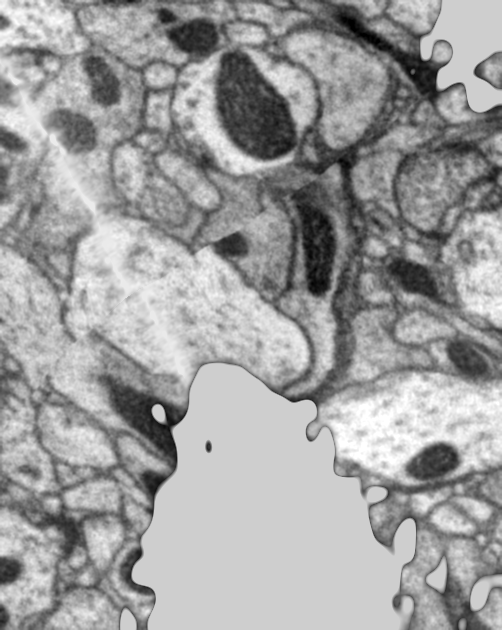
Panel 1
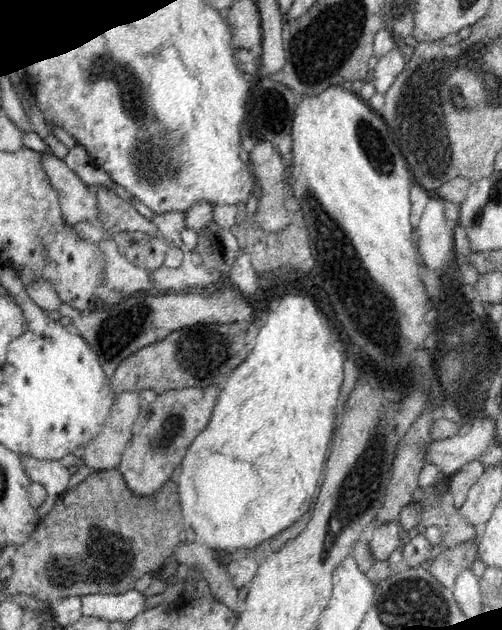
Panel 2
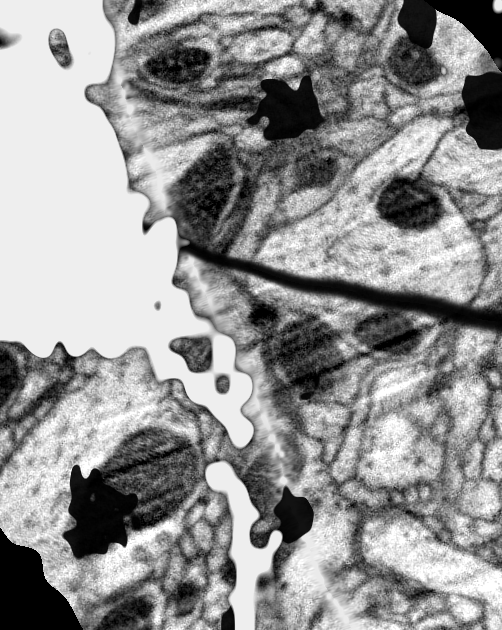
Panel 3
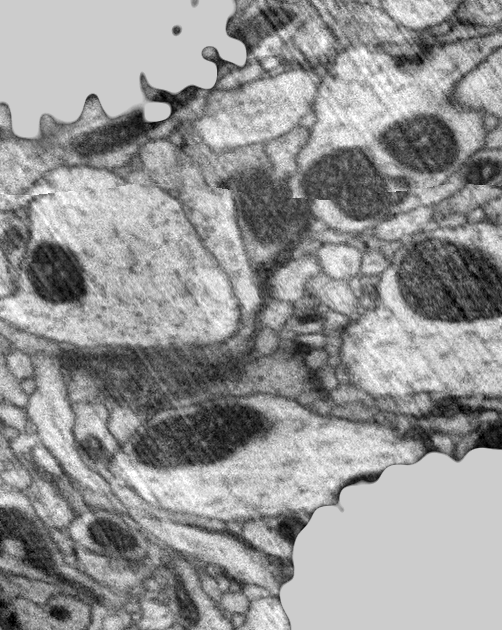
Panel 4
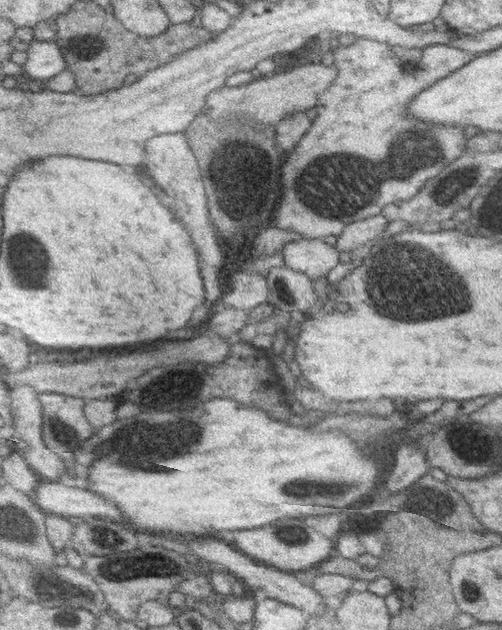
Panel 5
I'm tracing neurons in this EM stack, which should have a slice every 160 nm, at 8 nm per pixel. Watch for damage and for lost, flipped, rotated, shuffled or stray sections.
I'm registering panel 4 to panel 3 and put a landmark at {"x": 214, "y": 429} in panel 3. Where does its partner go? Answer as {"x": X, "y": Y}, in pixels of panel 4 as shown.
{"x": 378, "y": 262}

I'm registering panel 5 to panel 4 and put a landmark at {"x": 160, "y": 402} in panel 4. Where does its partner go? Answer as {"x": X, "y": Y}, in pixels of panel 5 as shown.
{"x": 134, "y": 400}

